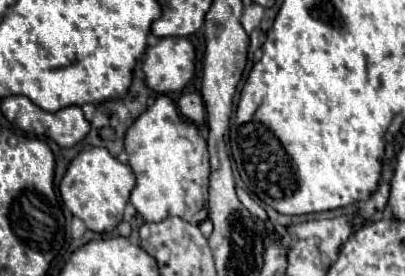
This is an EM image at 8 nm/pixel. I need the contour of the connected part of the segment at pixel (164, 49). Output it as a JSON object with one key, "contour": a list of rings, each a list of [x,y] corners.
{"contour":[[[162,38],[144,54],[144,84],[154,92],[182,90],[194,74],[194,56],[188,38]]]}

